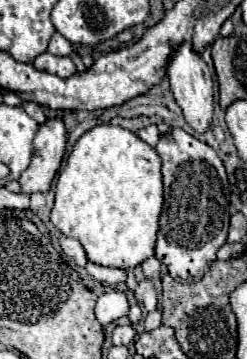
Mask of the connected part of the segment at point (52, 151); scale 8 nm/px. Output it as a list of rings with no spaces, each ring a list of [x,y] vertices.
[[[46,119],[36,137],[30,167],[20,175],[22,193],[46,193],[62,163],[68,131],[62,119]]]

